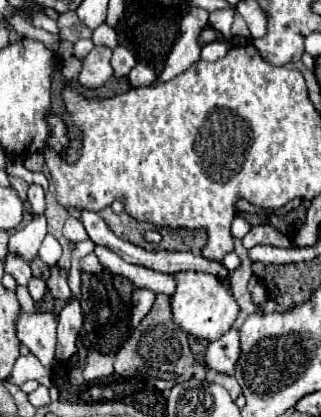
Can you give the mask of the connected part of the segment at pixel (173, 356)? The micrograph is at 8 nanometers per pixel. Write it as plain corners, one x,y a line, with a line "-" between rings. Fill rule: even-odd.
158,294
152,310
144,316
140,326
130,334
124,346
116,354
114,368
122,376
130,376
130,372
144,372
150,376
158,390
172,390
176,384
184,380
200,380
206,378
206,368
196,362
194,354
188,346
188,334
180,326
174,326
172,312
170,312
170,296

